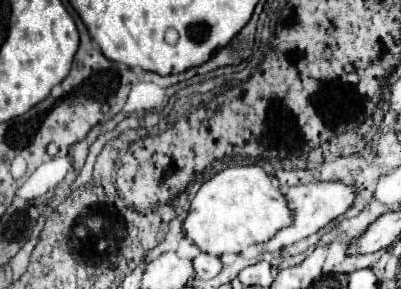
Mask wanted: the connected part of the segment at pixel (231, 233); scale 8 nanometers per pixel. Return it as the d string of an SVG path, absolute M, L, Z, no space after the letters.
M244 165L244 167L230 167L222 173L214 175L206 181L196 197L192 199L190 213L184 221L184 231L190 241L194 241L204 253L210 255L226 255L226 253L242 253L244 249L256 251L259 245L270 241L280 229L292 225L292 209L288 209L288 201L280 187L272 183L272 175L266 175L260 165Z

